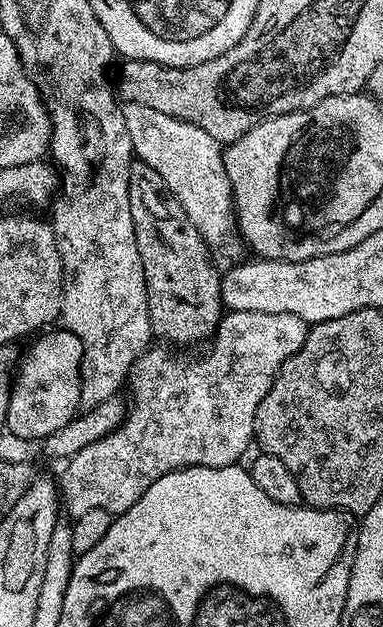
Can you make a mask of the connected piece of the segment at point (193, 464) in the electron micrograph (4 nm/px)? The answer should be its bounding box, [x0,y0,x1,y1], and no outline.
[57,311,308,517]

